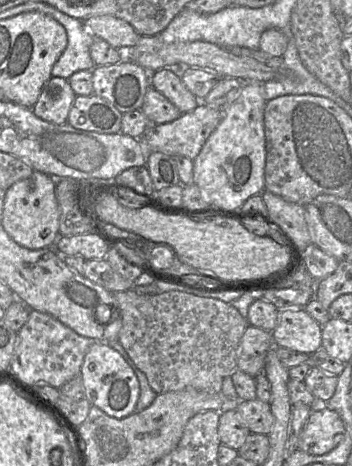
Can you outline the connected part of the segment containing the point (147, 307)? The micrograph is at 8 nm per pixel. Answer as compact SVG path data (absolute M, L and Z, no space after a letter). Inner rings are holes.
M133 289L112 293L117 303L122 327L118 342L136 366L144 372L152 389L157 393L194 388L208 393L221 393L222 382L237 369L237 348L249 325L247 319L230 303L200 297L182 291L159 294L138 294Z

